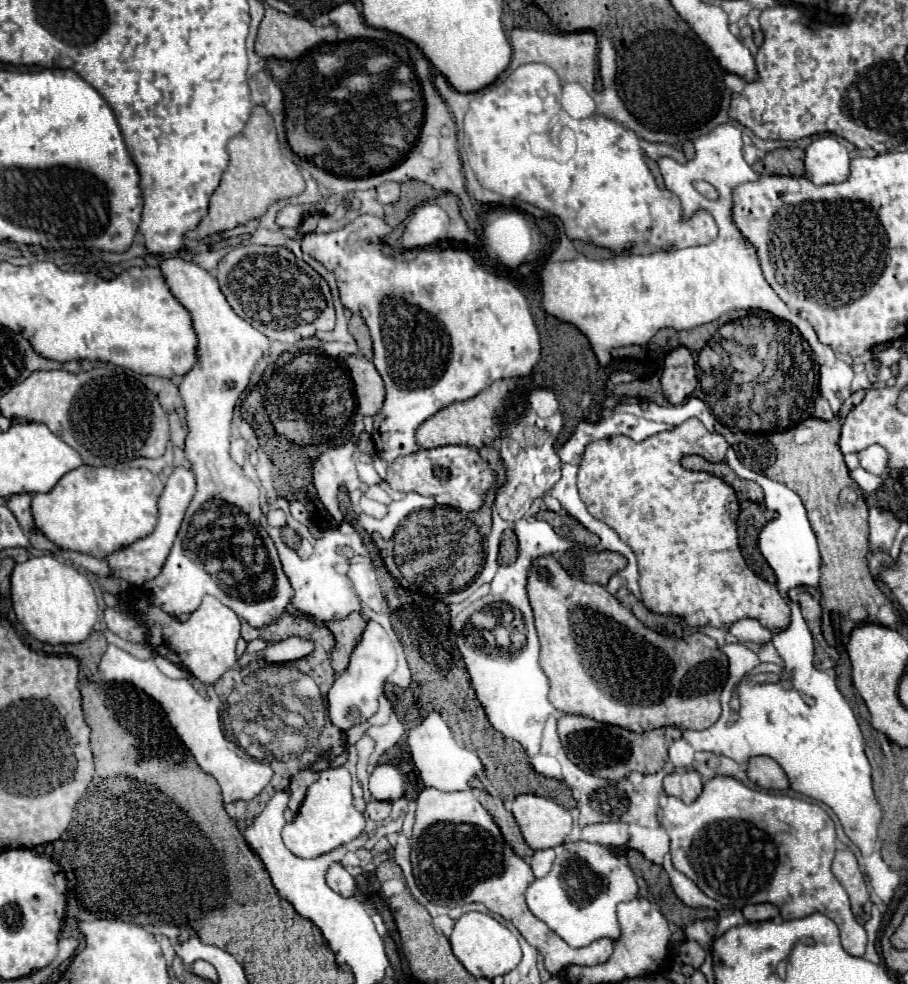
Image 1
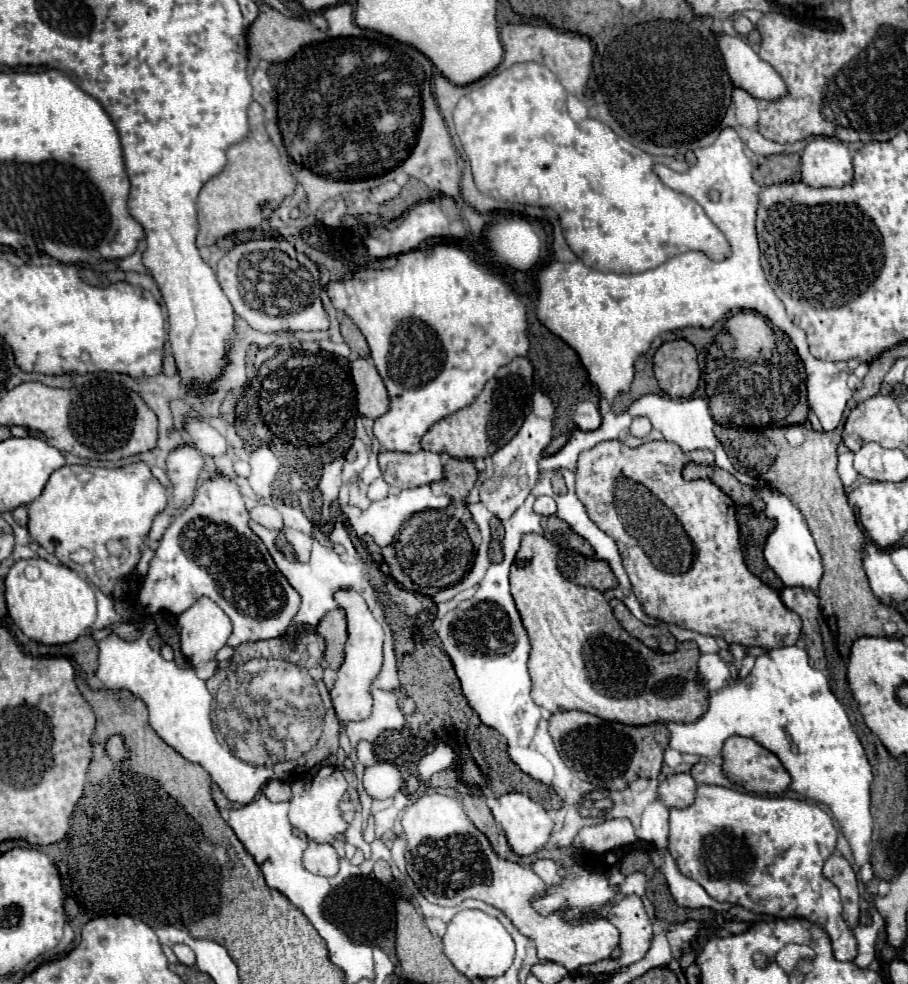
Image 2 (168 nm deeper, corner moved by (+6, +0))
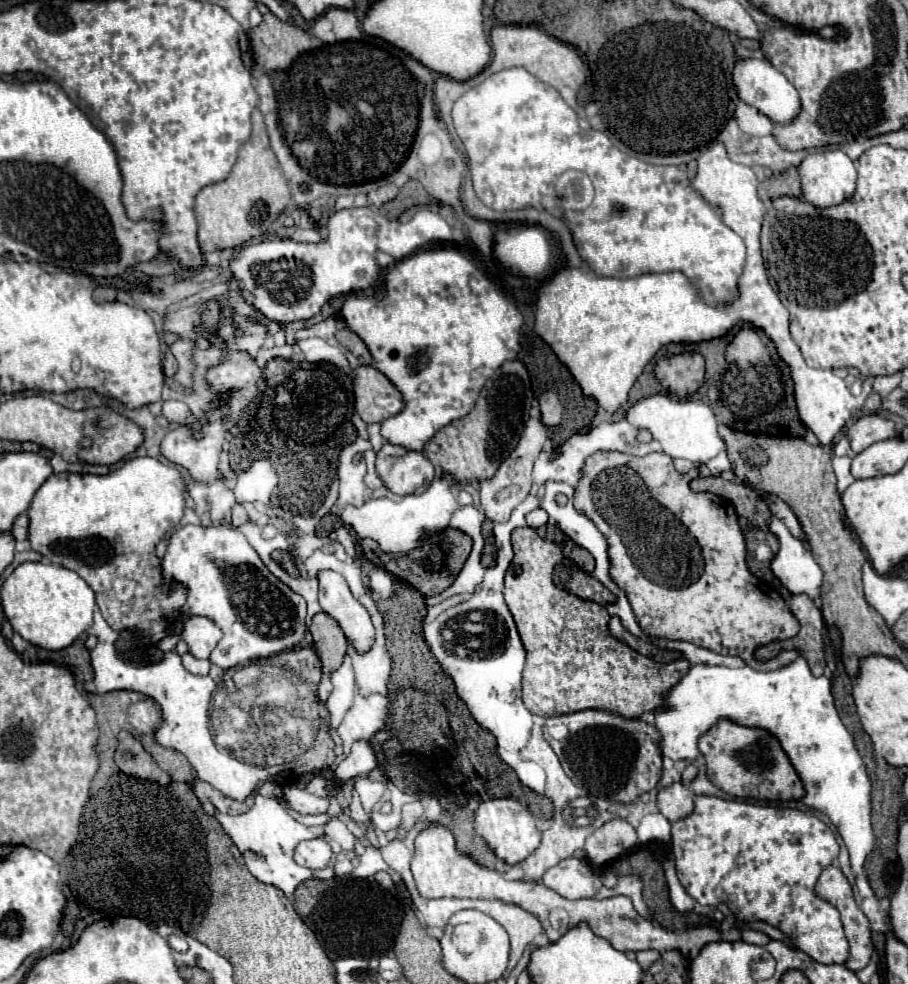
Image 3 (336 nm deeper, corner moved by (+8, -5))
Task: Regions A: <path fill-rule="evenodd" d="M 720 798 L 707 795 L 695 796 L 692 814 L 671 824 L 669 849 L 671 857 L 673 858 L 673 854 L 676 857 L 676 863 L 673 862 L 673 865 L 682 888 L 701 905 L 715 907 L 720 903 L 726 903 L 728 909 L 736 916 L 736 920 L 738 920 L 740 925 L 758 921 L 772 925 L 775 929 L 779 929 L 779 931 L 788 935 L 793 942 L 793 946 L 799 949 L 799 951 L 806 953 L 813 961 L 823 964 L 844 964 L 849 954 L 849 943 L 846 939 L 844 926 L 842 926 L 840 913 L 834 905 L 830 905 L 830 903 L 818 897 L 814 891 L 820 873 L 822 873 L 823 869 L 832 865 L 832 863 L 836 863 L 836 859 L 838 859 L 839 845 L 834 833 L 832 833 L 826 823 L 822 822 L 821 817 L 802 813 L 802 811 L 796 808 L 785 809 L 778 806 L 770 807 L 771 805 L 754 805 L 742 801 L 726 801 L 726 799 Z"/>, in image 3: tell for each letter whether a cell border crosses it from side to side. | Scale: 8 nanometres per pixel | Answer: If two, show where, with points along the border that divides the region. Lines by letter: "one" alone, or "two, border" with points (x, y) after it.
A: one

